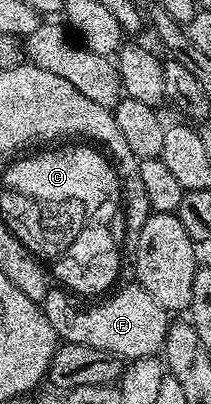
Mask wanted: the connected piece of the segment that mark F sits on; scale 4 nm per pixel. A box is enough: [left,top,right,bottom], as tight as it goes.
[42,286,170,361]

